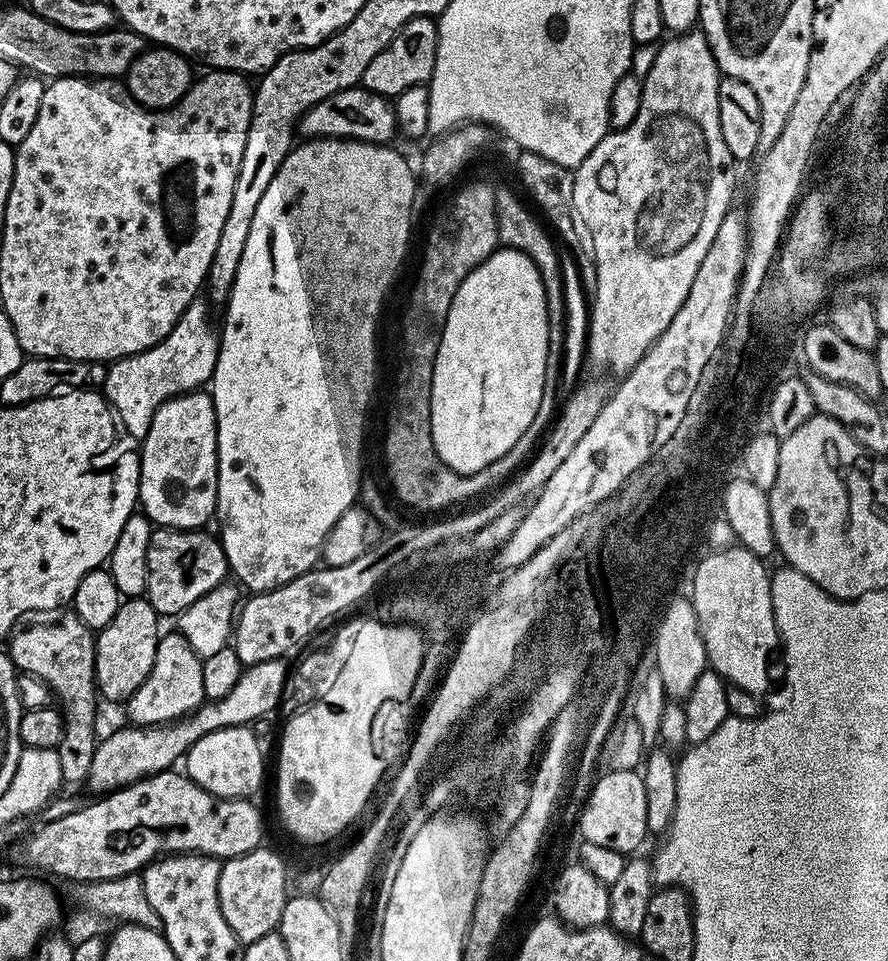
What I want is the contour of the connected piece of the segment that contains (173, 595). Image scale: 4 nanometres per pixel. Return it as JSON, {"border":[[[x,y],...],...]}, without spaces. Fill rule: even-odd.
{"border":[[[153,527],[150,534],[150,550],[146,554],[148,563],[148,591],[146,599],[161,617],[175,617],[186,606],[198,602],[202,594],[229,579],[230,569],[224,547],[208,530],[185,530],[182,528]]]}

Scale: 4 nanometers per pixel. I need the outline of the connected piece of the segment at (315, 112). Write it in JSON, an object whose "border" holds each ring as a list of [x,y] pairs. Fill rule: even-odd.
{"border":[[[363,86],[338,90],[330,98],[322,98],[312,109],[300,118],[298,132],[304,138],[325,140],[361,140],[367,144],[387,145],[388,140],[398,132],[398,121],[393,101],[379,96]]]}

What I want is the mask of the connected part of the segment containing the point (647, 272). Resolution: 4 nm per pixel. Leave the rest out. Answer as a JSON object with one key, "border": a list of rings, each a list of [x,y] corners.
{"border":[[[700,30],[676,34],[668,39],[657,47],[657,57],[650,67],[650,74],[642,81],[641,104],[634,120],[624,129],[615,129],[605,134],[598,146],[594,146],[590,154],[586,154],[584,161],[576,165],[572,177],[572,211],[575,212],[583,231],[585,228],[592,239],[590,256],[596,261],[596,297],[592,300],[592,321],[588,324],[588,352],[598,367],[609,368],[612,372],[620,372],[619,374],[627,374],[634,366],[638,366],[640,359],[652,348],[652,343],[663,334],[666,326],[670,326],[674,314],[678,314],[678,306],[686,302],[686,294],[690,294],[690,286],[694,286],[694,274],[698,274],[698,266],[702,266],[702,258],[706,258],[714,242],[714,234],[718,234],[718,226],[722,226],[722,218],[726,218],[726,214],[733,207],[732,191],[736,188],[738,164],[733,160],[730,150],[726,150],[726,142],[722,142],[722,126],[718,122],[718,86],[722,73],[710,50],[708,40]]]}

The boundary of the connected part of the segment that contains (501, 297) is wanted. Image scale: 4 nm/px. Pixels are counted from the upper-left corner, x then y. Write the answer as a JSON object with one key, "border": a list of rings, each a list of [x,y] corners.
{"border":[[[501,247],[493,252],[489,260],[484,260],[476,268],[466,274],[462,286],[454,294],[454,302],[450,302],[450,314],[446,314],[446,326],[442,330],[442,342],[438,346],[438,358],[434,362],[434,378],[431,383],[430,422],[432,423],[432,437],[434,438],[434,450],[438,450],[438,458],[450,466],[450,470],[462,474],[474,474],[490,462],[498,462],[506,450],[510,450],[526,434],[528,427],[534,422],[536,415],[540,413],[542,402],[542,390],[544,389],[544,375],[546,374],[546,350],[548,349],[548,303],[544,293],[544,283],[538,274],[538,266],[530,262],[526,254],[522,254],[516,248]]]}

